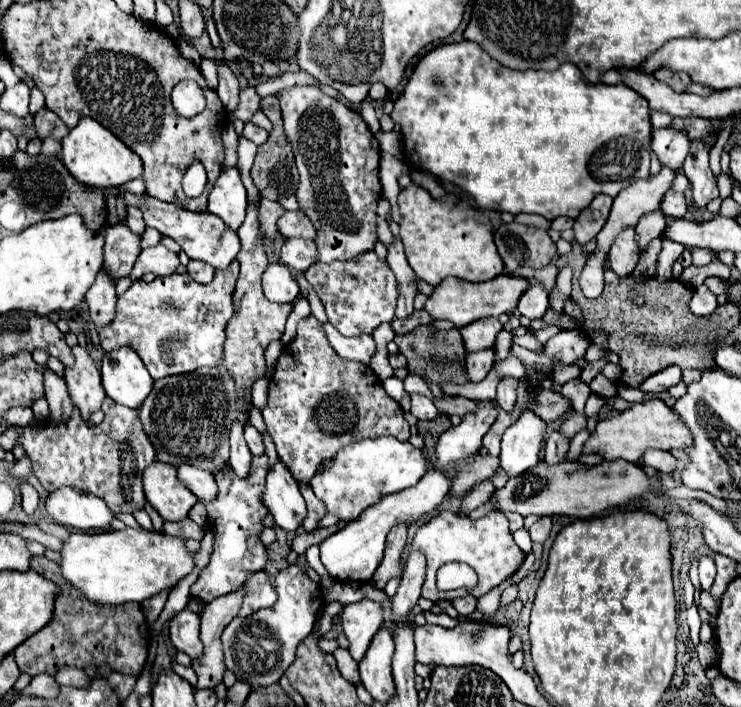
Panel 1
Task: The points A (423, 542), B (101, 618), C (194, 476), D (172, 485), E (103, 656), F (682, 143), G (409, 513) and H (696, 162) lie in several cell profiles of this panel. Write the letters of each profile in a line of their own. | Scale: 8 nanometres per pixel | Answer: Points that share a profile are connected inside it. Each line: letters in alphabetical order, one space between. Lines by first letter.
A
B E
C
D
F
G
H

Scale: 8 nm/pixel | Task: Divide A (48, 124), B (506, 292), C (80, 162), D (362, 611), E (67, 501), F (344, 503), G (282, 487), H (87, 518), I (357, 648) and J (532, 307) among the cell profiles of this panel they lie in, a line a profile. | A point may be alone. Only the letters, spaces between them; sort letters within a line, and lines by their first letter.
A
B
C
D I
E H
F
G
J

